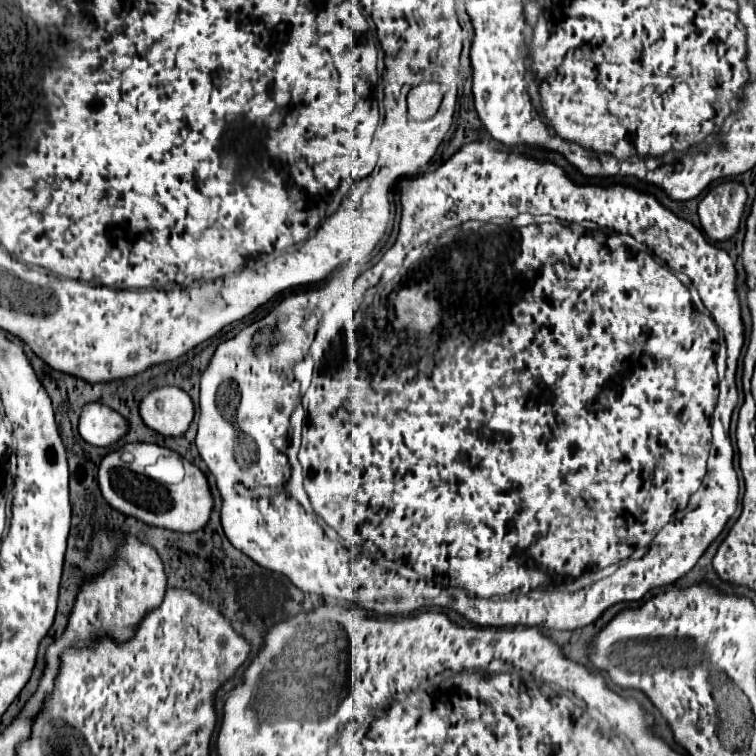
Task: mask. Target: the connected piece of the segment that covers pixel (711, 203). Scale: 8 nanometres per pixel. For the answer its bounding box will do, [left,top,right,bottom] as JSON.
[698,183,746,241]

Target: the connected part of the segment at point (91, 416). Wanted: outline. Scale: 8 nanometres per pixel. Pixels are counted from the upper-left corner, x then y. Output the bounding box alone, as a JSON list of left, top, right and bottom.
[78,403,128,447]

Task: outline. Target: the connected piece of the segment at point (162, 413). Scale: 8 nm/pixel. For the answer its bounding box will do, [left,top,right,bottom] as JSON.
[140,387,194,437]

